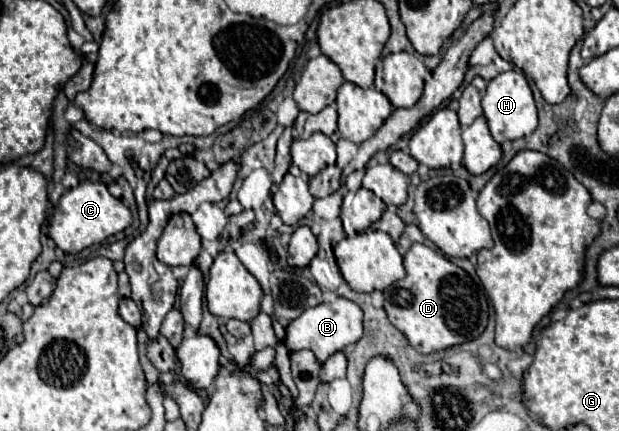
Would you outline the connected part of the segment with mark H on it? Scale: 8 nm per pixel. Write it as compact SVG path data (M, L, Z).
M507 71L507 73L501 73L495 79L491 79L481 105L483 105L483 113L487 117L491 135L497 143L503 143L507 139L515 141L515 139L527 137L537 129L537 119L539 119L537 107L533 101L531 87L521 71Z

